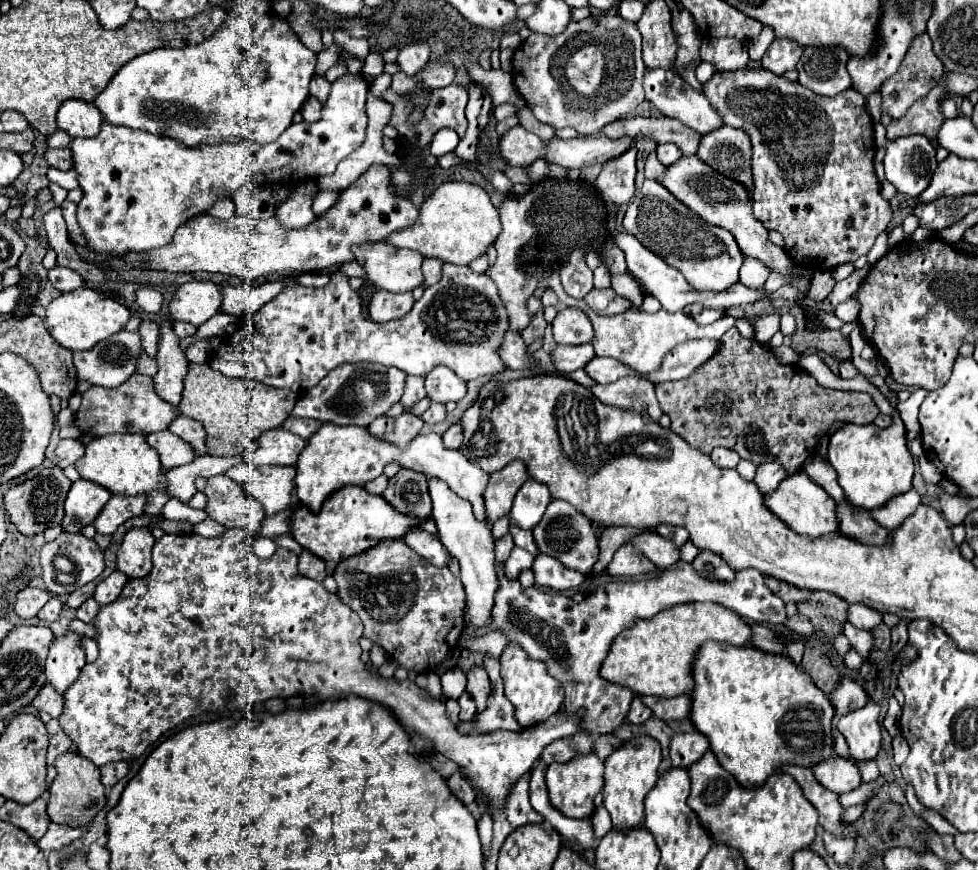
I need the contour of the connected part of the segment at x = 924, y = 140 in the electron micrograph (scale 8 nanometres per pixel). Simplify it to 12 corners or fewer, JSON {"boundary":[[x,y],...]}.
{"boundary":[[882,123],[874,141],[884,149],[886,179],[918,197],[928,187],[936,149],[926,135],[890,141]]}

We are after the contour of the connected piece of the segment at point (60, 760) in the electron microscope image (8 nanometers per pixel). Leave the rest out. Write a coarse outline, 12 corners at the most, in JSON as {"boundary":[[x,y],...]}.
{"boundary":[[76,751],[56,757],[50,821],[88,825],[106,805],[100,771]]}

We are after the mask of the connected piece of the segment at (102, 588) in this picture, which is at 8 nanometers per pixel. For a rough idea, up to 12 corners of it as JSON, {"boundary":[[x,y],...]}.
{"boundary":[[122,571],[98,583],[94,599],[100,605],[118,599],[128,577]]}

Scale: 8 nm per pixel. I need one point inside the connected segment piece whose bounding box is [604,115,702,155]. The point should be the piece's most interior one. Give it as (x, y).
(662, 130)

